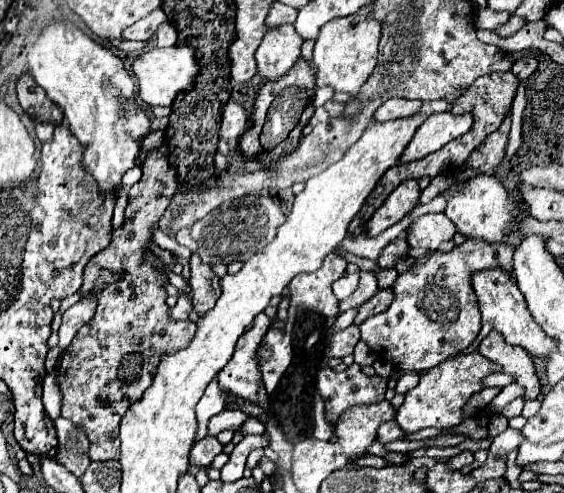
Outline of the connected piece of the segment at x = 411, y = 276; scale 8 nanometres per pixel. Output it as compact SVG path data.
M468 239L448 253L432 251L416 259L392 285L392 305L360 325L360 339L370 351L397 371L426 371L462 353L480 333L480 309L470 285L470 275L480 269L502 267L512 271L514 247Z

